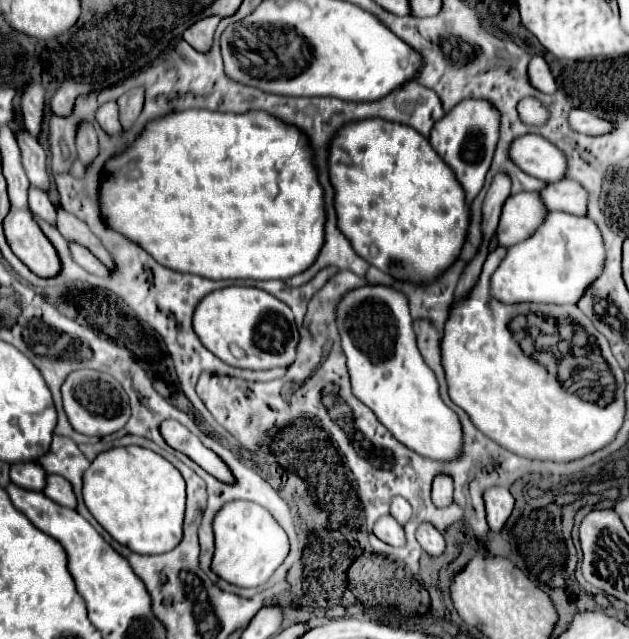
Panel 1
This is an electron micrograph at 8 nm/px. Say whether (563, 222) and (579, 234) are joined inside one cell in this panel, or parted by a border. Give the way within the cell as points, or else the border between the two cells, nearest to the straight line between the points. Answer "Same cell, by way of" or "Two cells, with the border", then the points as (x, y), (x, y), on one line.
Same cell, by way of (568, 232)

